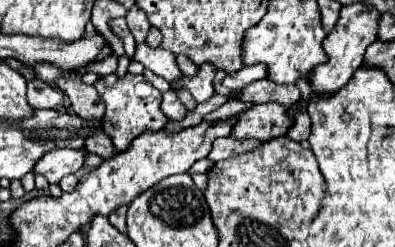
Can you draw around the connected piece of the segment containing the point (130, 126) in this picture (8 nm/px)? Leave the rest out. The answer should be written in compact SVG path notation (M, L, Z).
M110 74L110 76L104 76L100 78L94 86L100 94L100 98L106 102L106 112L104 112L104 126L102 130L110 136L114 148L118 152L124 152L130 148L132 140L136 136L140 136L144 130L160 130L164 124L168 124L168 118L160 112L160 100L162 100L162 94L152 88L152 94L150 96L138 96L136 94L136 84L146 84L146 78L144 76L134 76L134 74L126 74L124 78L118 78L116 74Z

